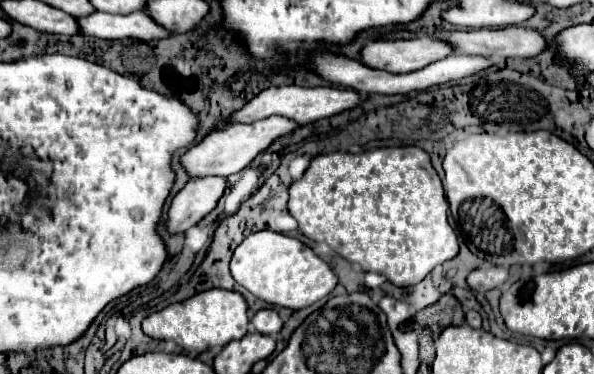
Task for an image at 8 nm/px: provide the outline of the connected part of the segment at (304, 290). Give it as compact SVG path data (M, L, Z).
M271 230L249 234L235 248L231 274L235 282L247 288L253 296L291 310L301 310L315 304L337 286L337 276L331 266L323 262L307 244Z

